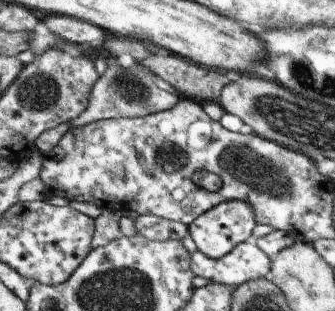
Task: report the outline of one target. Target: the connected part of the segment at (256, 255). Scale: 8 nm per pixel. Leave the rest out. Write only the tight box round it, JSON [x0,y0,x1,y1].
[192,240,273,287]

